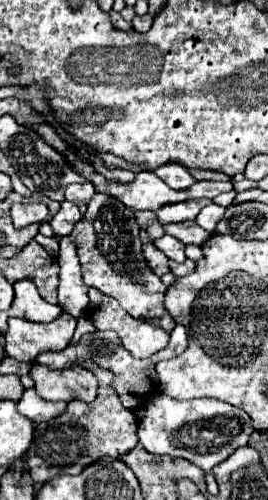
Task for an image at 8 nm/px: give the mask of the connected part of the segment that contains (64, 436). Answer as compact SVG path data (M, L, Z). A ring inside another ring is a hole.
M82 360L80 366L90 370L98 382L98 398L90 404L86 402L68 402L66 412L56 416L50 422L40 422L34 428L34 440L26 452L26 464L34 482L42 484L58 474L80 474L88 464L100 458L122 458L130 452L138 442L138 420L126 410L118 398L118 394L110 388L112 374L108 370L98 368L90 360Z

